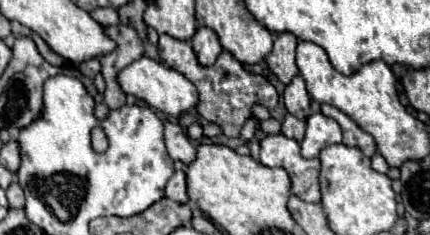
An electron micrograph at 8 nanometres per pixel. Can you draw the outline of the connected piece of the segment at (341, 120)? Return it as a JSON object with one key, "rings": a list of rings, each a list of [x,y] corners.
{"rings":[[[322,104],[320,112],[324,116],[328,116],[328,118],[334,118],[340,124],[346,146],[356,146],[356,148],[360,148],[364,152],[364,156],[372,158],[372,154],[376,152],[376,142],[374,142],[374,138],[370,134],[366,134],[362,128],[356,126],[354,120],[350,120],[344,112],[340,112],[338,108],[334,108],[330,104]]]}

